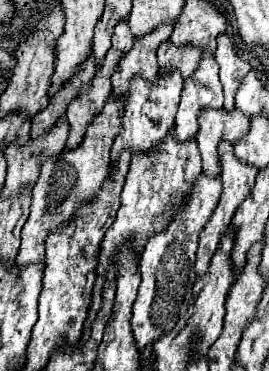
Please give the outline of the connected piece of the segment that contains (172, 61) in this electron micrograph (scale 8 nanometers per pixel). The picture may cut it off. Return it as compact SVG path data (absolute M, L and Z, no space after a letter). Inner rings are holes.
M164 41L158 47L158 67L160 67L160 75L168 75L174 69L178 69L182 73L182 79L188 79L188 75L192 75L192 71L196 71L198 63L200 63L200 55L202 51L196 47L174 47L172 41Z

